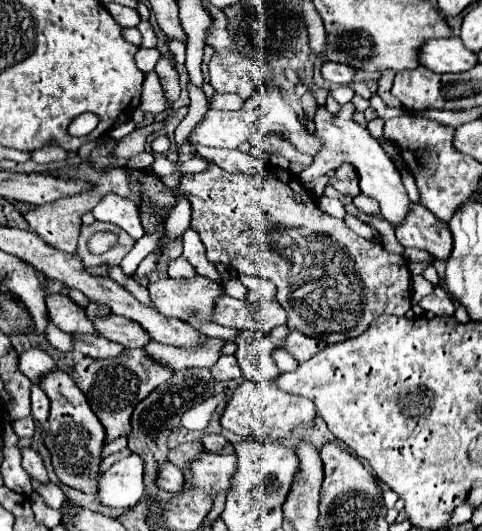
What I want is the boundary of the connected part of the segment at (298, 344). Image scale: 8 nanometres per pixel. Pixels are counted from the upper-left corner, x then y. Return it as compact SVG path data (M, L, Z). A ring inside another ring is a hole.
M290 330L290 334L278 344L278 348L290 352L298 362L304 362L310 356L314 356L316 352L320 352L324 348L324 342L322 340L312 340L310 336L304 336L296 330Z

